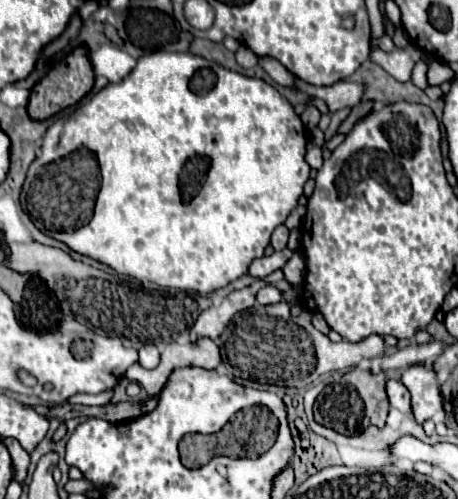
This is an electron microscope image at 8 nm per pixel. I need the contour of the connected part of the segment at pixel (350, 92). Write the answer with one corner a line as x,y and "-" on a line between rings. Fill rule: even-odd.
298,78
295,80
296,86
305,93
311,93
313,97
323,99
329,105
329,111
335,113
343,107
355,107
355,103
361,101
365,93
363,83
353,83
353,81
339,81
331,87
313,87

